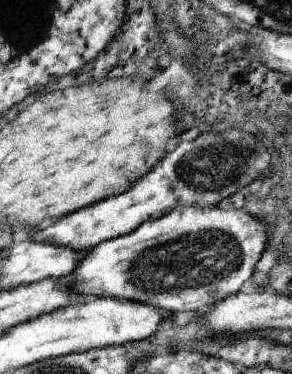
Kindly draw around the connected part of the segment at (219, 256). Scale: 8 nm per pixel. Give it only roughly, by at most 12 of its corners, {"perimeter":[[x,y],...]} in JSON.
{"perimeter":[[182,205],[92,248],[70,289],[164,311],[236,294],[269,245]]}

